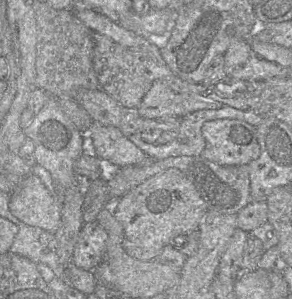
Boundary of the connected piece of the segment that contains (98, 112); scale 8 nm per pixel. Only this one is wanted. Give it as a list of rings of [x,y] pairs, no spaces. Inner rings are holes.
[[[82,89],[74,98],[89,114],[93,121],[106,126],[118,127],[125,109],[101,89]]]

